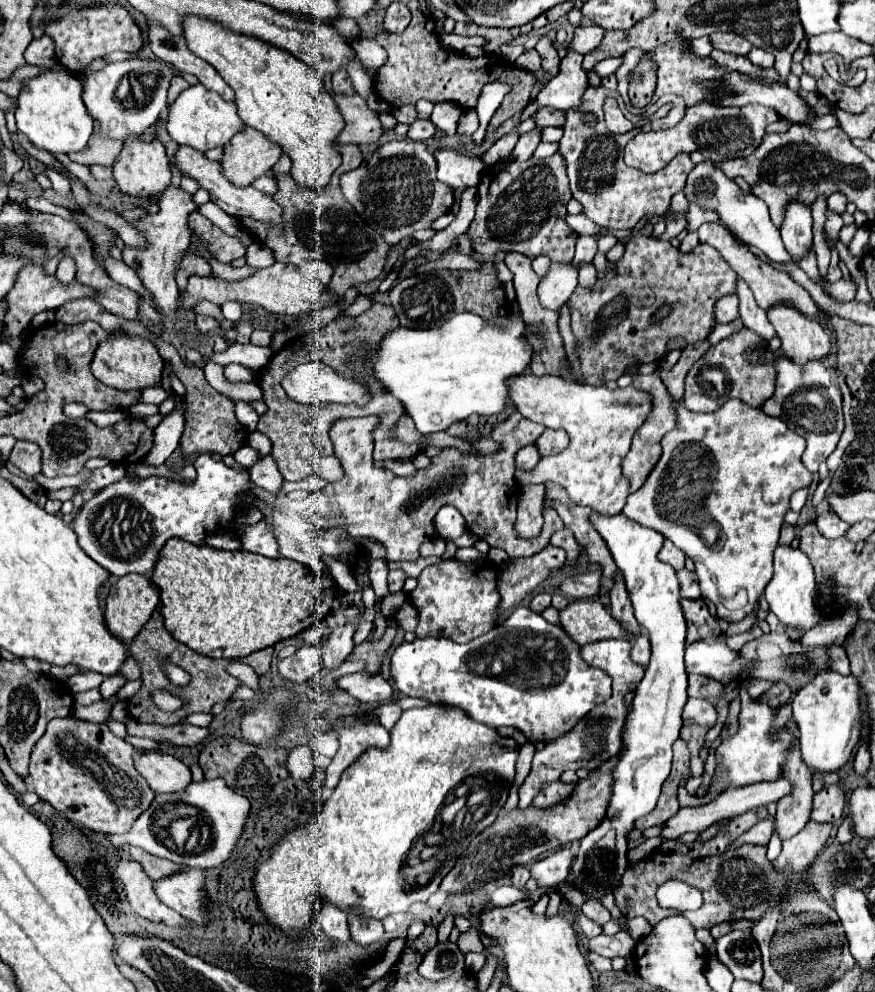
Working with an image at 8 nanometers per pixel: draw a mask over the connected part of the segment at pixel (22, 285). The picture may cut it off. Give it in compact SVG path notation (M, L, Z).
M27 265L19 271L19 277L15 281L15 287L7 293L7 301L9 301L9 311L5 315L5 329L3 329L3 337L7 335L21 335L23 329L29 325L29 321L33 319L33 315L41 313L41 311L49 311L49 309L59 309L61 305L75 301L75 299L93 299L97 297L97 293L93 289L89 289L87 285L81 285L77 279L71 281L71 285L63 285L55 279L55 275L47 275L43 265Z

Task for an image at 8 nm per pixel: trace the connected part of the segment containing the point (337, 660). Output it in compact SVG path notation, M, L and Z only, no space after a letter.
M353 623L333 629L331 637L325 641L321 649L325 669L337 669L347 659L347 655L353 651L353 635L355 635Z

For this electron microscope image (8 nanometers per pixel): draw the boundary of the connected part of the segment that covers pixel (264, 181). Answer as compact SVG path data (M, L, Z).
M265 175L265 177L259 177L257 181L253 181L253 187L267 193L267 195L275 195L277 193L277 181L271 177L271 175Z

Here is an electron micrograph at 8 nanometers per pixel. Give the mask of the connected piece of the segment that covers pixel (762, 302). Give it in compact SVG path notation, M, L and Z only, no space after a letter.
M703 223L699 227L699 241L715 247L725 257L725 261L731 265L731 269L735 269L735 273L747 281L747 285L751 287L755 301L761 309L769 309L769 307L775 307L775 305L787 305L787 307L797 309L799 313L803 313L809 319L819 319L821 311L819 311L817 303L811 299L811 295L805 287L797 285L787 273L783 273L783 271L775 269L773 265L755 257L747 247L743 247L739 241L735 241L731 237L731 233L727 229L723 229L719 223Z

